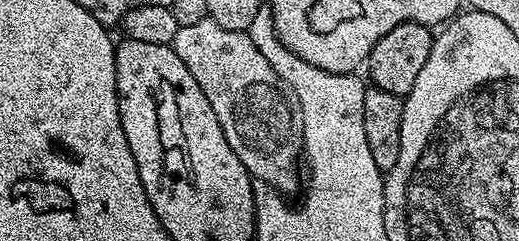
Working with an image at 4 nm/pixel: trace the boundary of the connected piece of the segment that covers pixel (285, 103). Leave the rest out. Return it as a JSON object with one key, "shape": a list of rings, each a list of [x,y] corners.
{"shape":[[[210,19],[202,23],[194,23],[191,27],[182,27],[174,35],[172,49],[186,63],[186,71],[194,75],[194,83],[202,87],[202,95],[210,99],[210,107],[214,115],[218,115],[218,123],[226,135],[226,143],[242,159],[242,163],[257,182],[270,185],[274,189],[287,191],[296,185],[296,164],[299,166],[304,151],[304,124],[302,123],[302,107],[298,95],[284,82],[266,63],[266,57],[249,39],[247,32],[226,31],[226,27],[218,27]]]}

